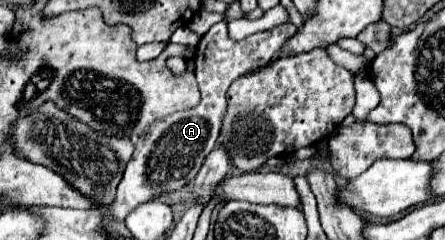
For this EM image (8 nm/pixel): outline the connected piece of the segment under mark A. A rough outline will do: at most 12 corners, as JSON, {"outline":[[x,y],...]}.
{"outline":[[291,22],[231,40],[215,24],[195,48],[201,102],[155,120],[117,200],[191,184],[213,150],[231,82],[271,60]]}

